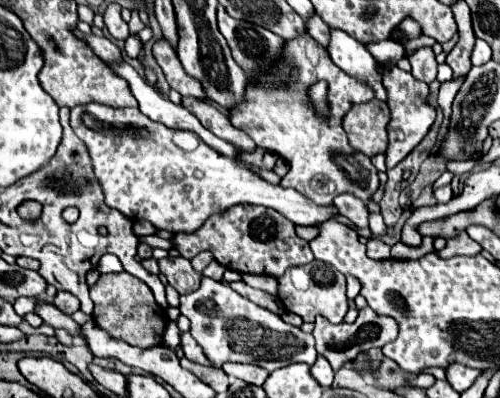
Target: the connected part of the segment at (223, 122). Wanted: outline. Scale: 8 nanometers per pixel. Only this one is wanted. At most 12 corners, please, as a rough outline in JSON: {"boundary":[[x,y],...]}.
{"boundary":[[195,97],[181,103],[201,125],[241,151],[255,143],[213,105]]}

